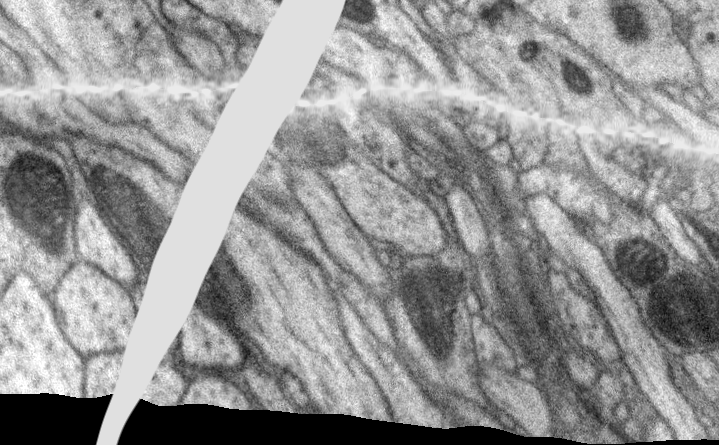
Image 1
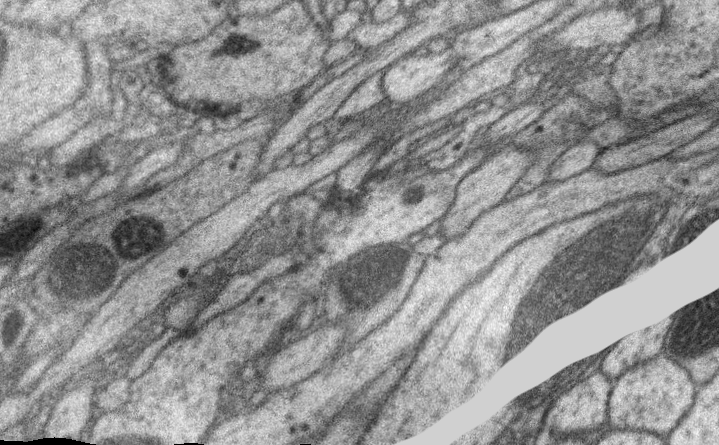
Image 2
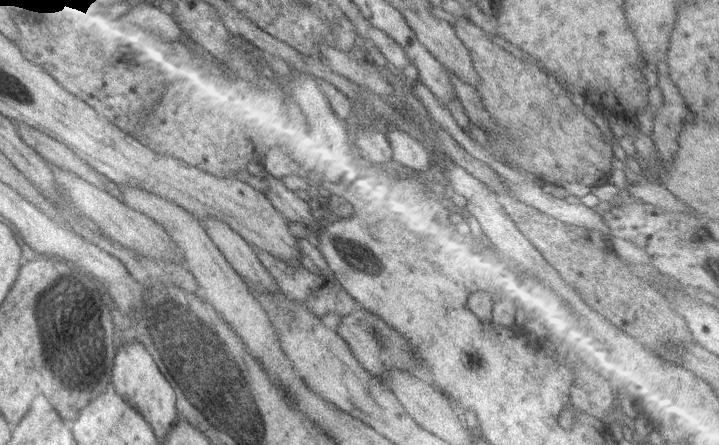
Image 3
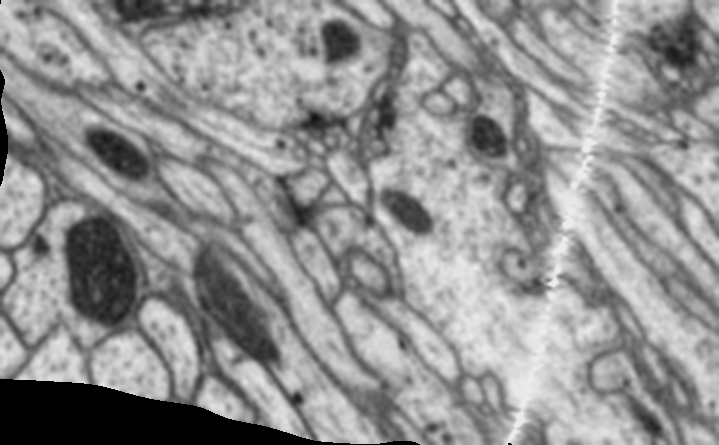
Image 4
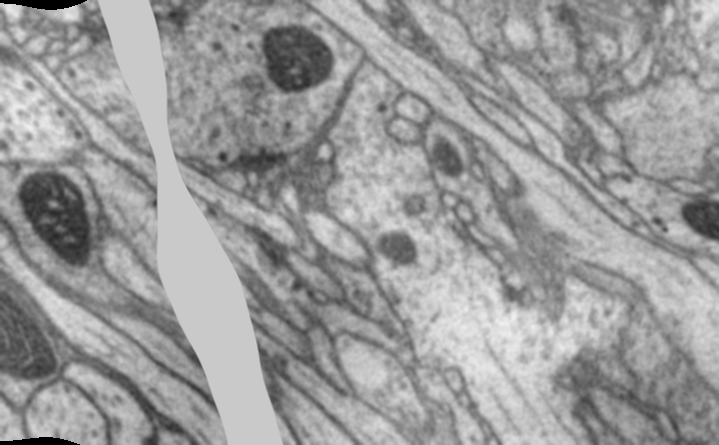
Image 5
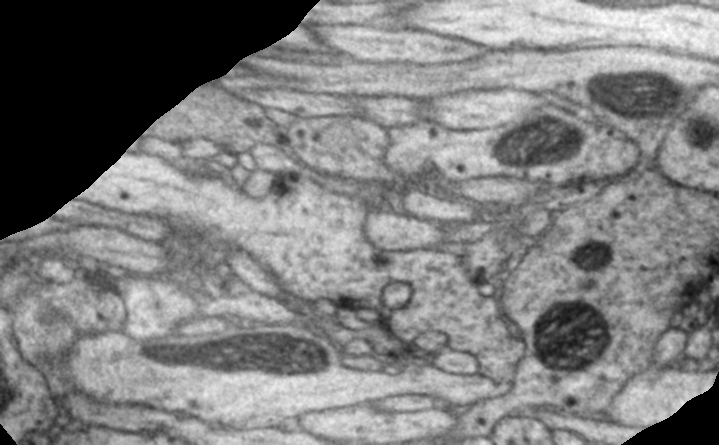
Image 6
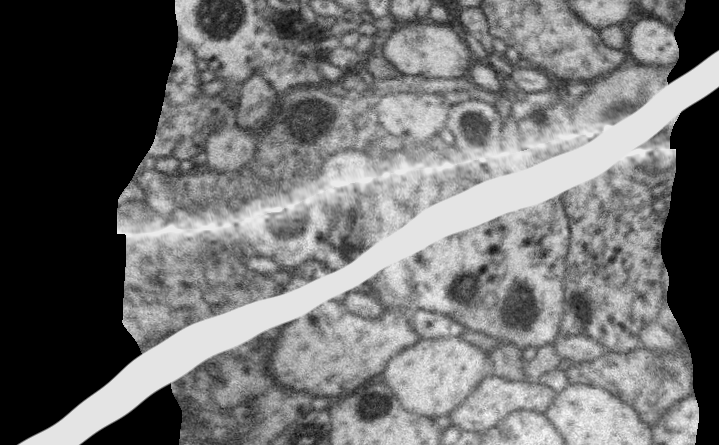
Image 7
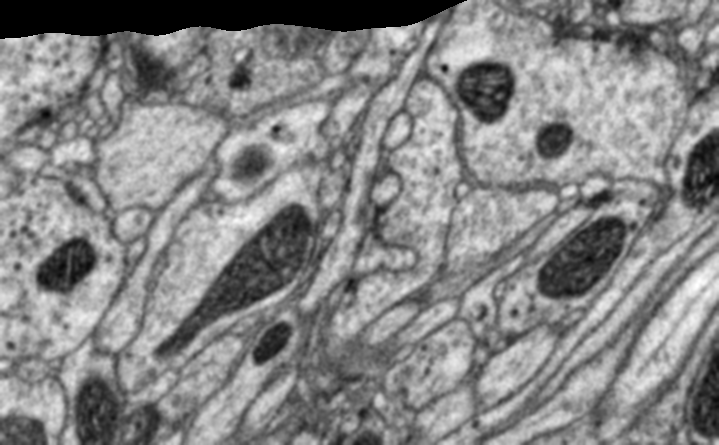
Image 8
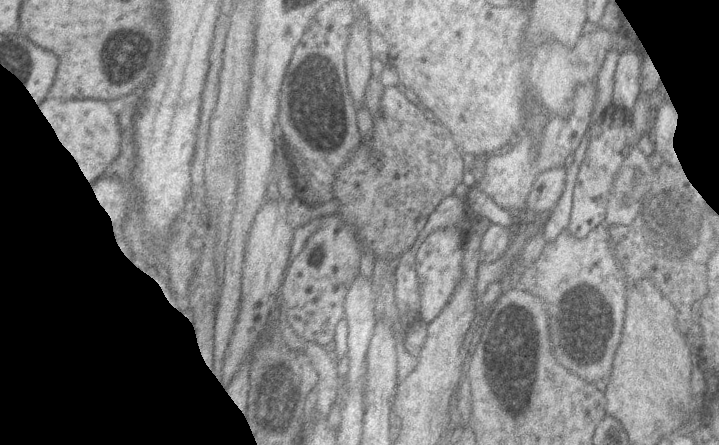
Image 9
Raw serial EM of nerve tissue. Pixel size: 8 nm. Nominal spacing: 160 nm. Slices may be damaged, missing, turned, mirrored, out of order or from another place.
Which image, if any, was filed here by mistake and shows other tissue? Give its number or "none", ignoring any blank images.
7

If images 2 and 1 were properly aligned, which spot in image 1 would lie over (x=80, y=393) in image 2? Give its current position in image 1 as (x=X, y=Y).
(x=685, y=434)

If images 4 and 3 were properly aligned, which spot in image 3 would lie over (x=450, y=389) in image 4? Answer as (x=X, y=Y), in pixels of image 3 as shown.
(x=434, y=435)

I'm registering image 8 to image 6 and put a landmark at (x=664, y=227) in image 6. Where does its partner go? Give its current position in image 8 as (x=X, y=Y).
(x=630, y=105)

